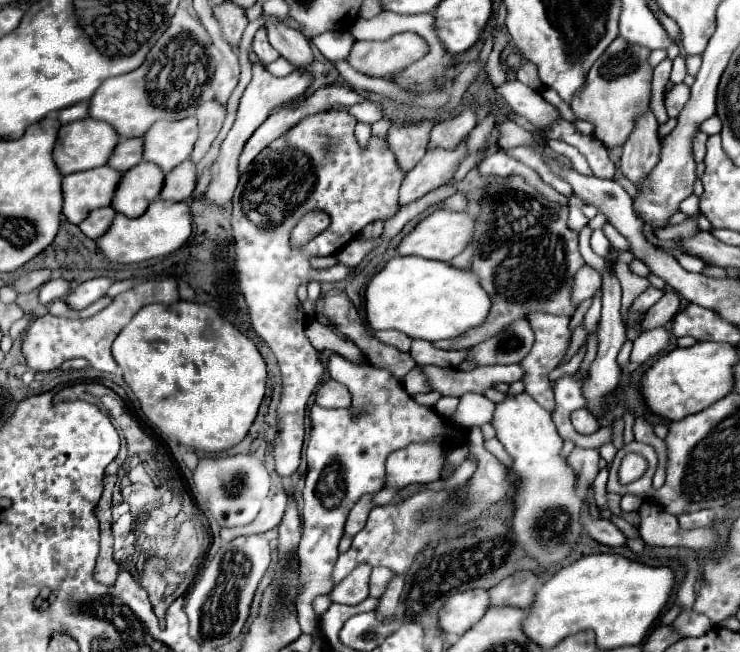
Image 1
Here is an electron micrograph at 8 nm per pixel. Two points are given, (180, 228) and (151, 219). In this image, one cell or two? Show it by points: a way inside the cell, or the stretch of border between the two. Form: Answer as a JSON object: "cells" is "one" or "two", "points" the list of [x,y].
{"cells":"one","points":[[166,223]]}

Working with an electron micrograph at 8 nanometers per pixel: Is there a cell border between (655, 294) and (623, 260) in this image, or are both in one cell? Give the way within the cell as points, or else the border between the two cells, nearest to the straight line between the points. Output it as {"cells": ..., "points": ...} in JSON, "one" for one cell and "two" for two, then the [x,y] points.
{"cells":"two","points":[[626,324],[633,301],[651,286]]}

